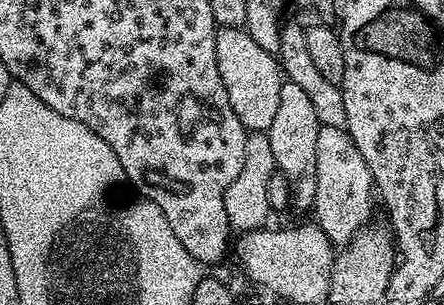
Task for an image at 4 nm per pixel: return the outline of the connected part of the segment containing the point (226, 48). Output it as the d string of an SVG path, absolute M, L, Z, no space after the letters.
M219 27L215 33L215 44L217 69L221 73L225 93L229 93L229 105L233 105L233 113L237 113L241 125L248 132L267 132L277 114L285 82L278 58L261 49L261 45L257 45L257 41L253 41L251 34L242 27Z

